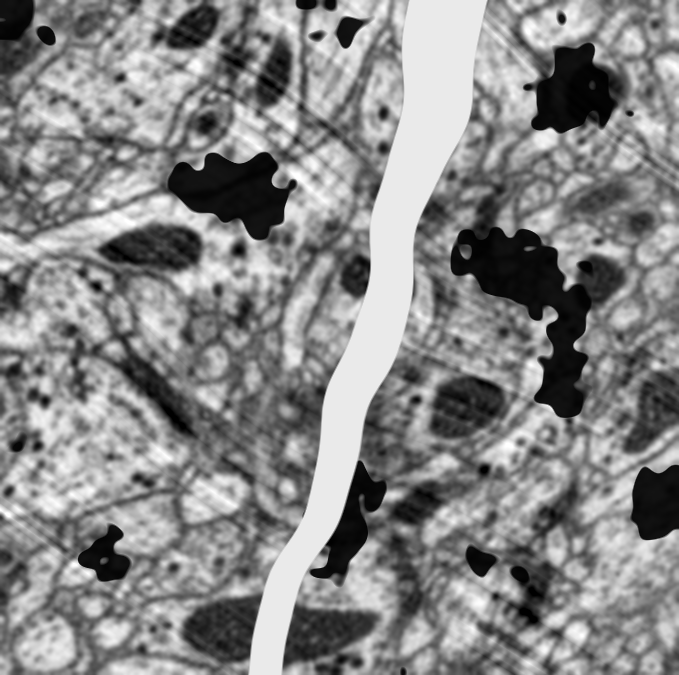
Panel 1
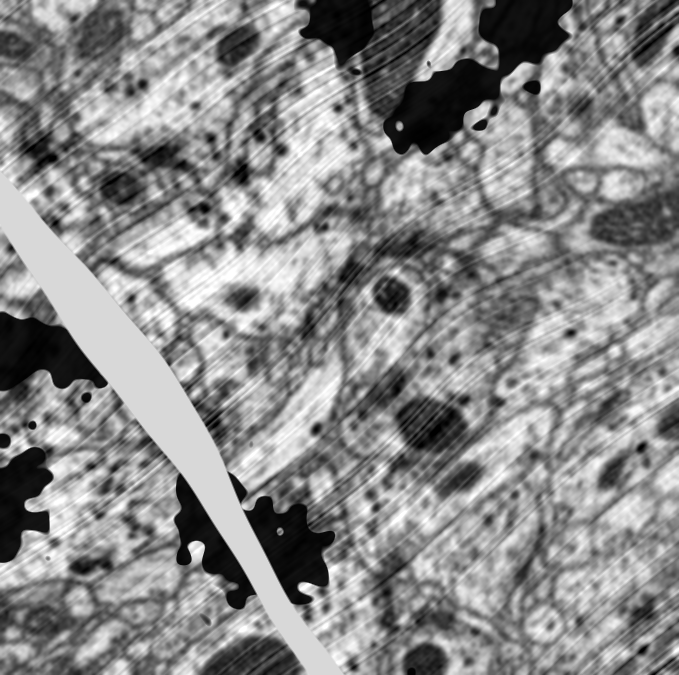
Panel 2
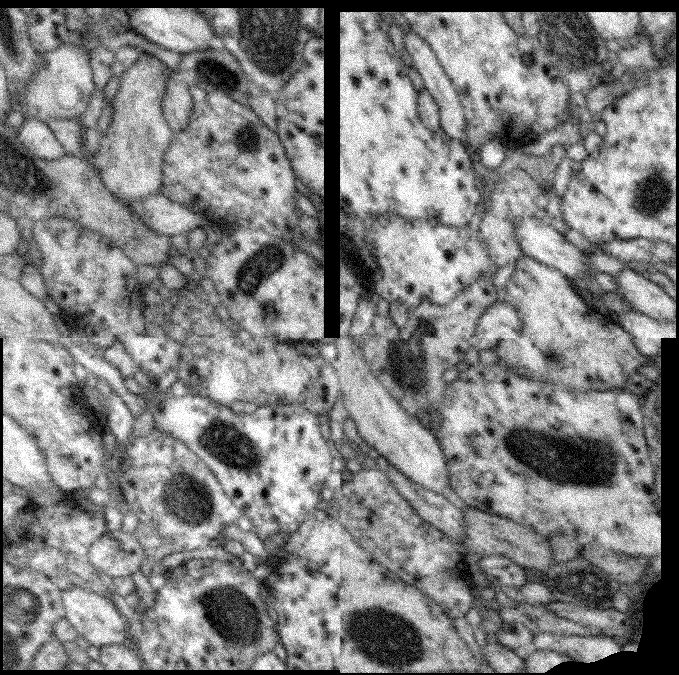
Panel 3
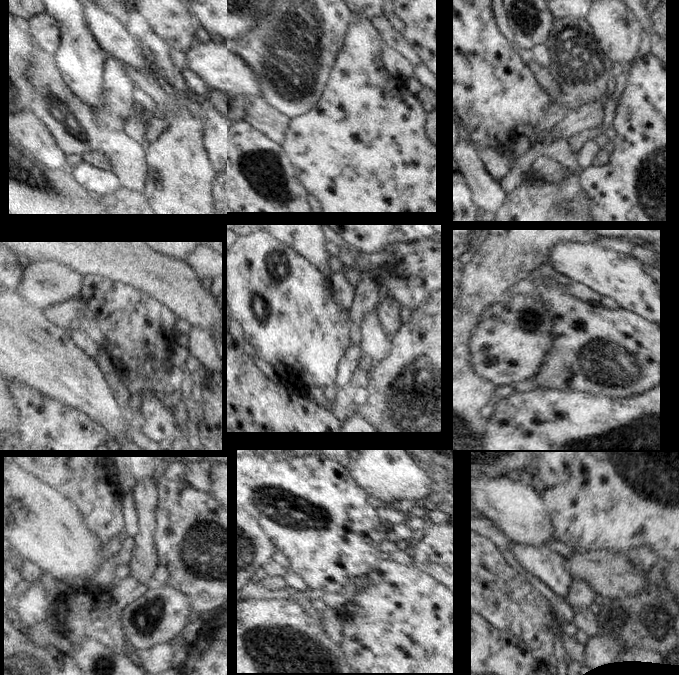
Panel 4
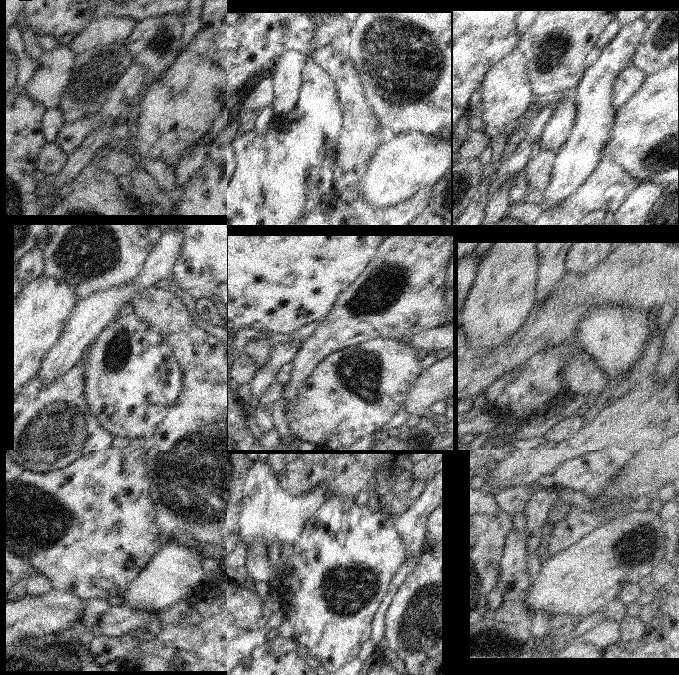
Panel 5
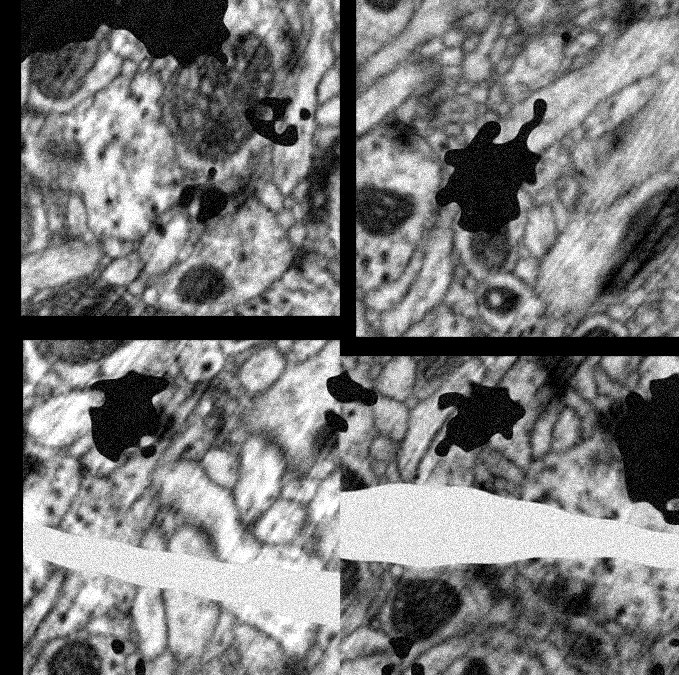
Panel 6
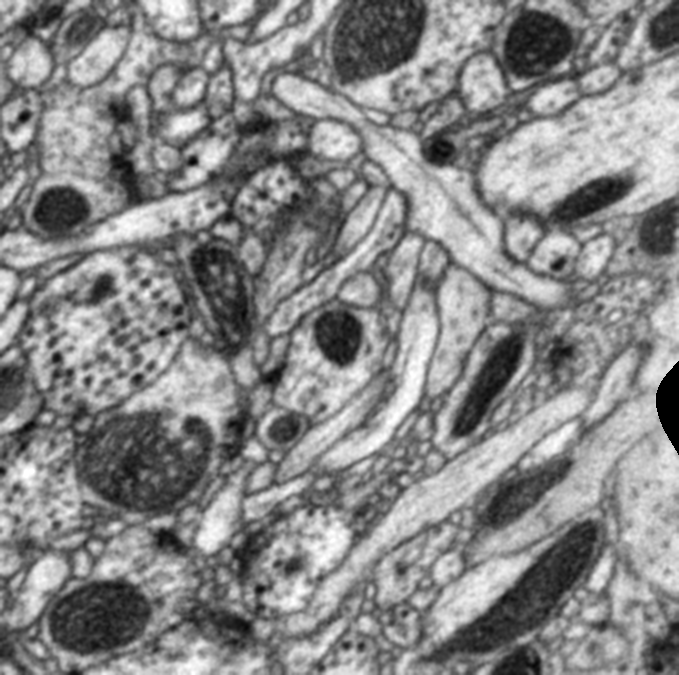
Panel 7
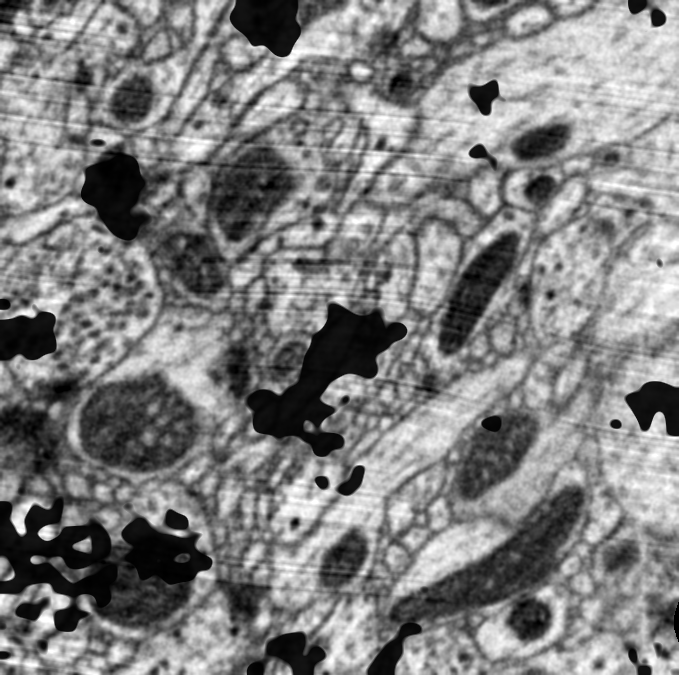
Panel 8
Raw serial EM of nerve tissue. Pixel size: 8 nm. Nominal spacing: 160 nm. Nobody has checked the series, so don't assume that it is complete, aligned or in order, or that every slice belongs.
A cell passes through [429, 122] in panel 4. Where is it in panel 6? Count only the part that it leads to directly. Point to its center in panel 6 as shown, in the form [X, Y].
[568, 431]

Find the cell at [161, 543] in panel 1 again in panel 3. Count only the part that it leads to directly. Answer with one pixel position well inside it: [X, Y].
[488, 535]

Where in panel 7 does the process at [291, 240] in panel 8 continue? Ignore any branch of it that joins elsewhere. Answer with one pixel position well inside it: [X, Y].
[365, 290]

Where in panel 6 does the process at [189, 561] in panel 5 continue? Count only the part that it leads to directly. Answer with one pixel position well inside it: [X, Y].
[158, 252]

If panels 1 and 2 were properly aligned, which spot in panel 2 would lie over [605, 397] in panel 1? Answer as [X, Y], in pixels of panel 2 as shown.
[579, 425]

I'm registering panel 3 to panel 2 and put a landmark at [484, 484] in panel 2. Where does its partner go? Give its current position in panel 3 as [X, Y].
[182, 444]

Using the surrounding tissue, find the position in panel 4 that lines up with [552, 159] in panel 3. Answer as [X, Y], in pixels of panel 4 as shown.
[564, 172]

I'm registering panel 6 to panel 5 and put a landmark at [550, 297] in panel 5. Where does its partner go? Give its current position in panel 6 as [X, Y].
[244, 556]

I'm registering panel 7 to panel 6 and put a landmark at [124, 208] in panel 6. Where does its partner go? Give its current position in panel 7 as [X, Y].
[22, 532]

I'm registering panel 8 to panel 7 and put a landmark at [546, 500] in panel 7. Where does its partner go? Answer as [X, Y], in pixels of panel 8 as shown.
[537, 446]

